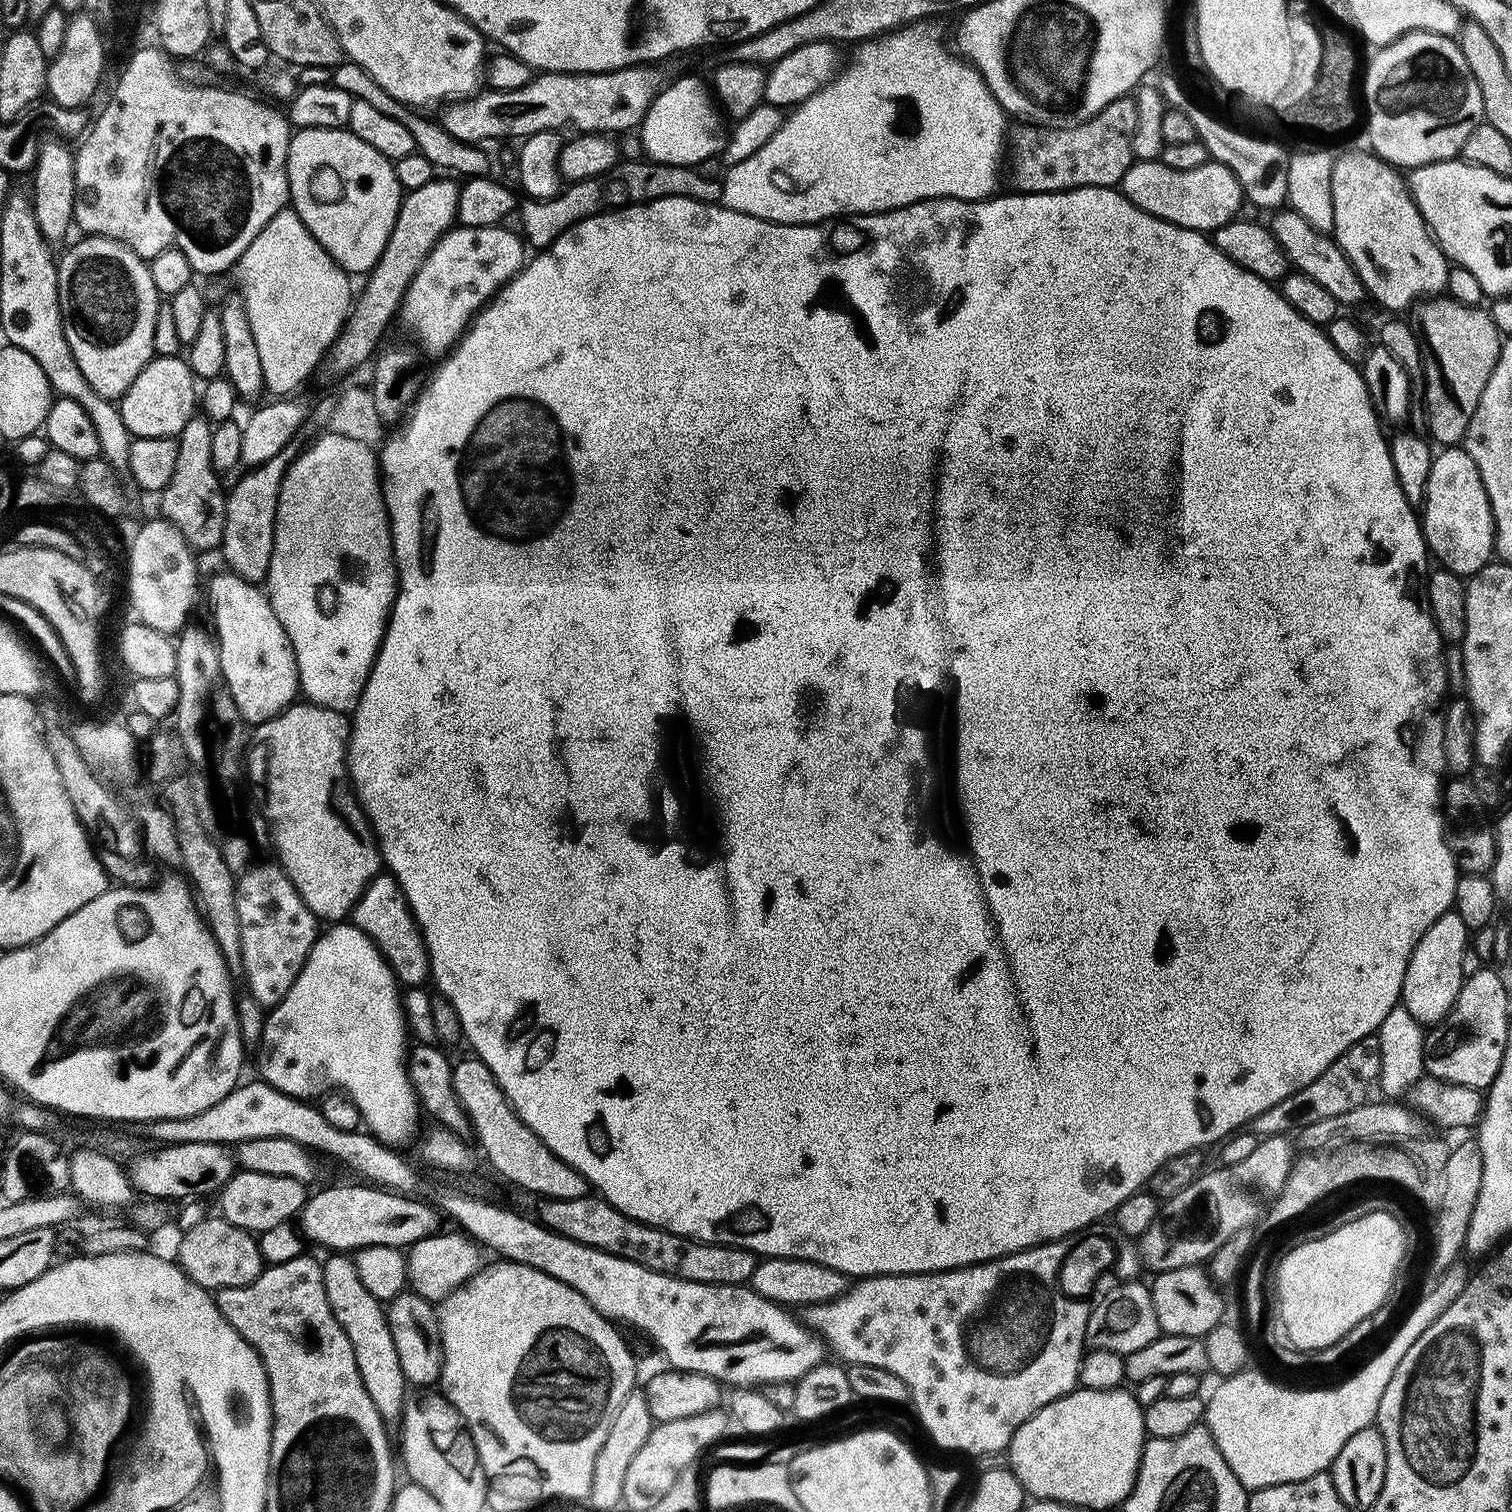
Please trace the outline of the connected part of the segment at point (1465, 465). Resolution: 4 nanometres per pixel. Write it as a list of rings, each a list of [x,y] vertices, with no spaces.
[[[1448,446],[1433,455],[1424,487],[1422,527],[1429,553],[1437,556],[1445,569],[1460,577],[1471,578],[1493,559],[1496,524],[1492,520],[1492,507],[1482,486],[1478,466],[1474,466],[1474,458],[1470,458],[1463,447]]]

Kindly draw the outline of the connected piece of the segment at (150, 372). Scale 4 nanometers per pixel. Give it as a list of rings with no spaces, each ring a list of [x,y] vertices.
[[[175,356],[153,358],[134,378],[134,382],[118,400],[122,422],[133,438],[179,437],[186,422],[198,412],[197,377],[189,368],[187,359]]]

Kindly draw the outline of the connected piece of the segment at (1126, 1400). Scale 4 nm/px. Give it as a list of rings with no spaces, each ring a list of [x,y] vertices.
[[[1077,1387],[1071,1394],[1050,1402],[1046,1406],[1042,1406],[1042,1410],[1035,1412],[1031,1418],[1018,1431],[1013,1434],[1011,1442],[1006,1449],[1007,1463],[1010,1465],[1012,1472],[1018,1478],[1018,1482],[1022,1482],[1025,1493],[1029,1497],[1037,1500],[1058,1500],[1065,1504],[1075,1504],[1077,1509],[1084,1508],[1112,1508],[1123,1504],[1124,1499],[1132,1493],[1132,1488],[1136,1485],[1136,1475],[1140,1469],[1140,1455],[1144,1452],[1144,1442],[1146,1433],[1144,1430],[1144,1408],[1139,1404],[1130,1393],[1125,1390],[1113,1390],[1111,1392],[1103,1392],[1102,1390],[1094,1390],[1093,1388]]]

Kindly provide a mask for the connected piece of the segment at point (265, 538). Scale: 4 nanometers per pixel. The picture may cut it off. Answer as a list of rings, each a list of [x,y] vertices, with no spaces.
[[[278,455],[270,461],[266,461],[264,464],[260,464],[256,467],[249,467],[244,473],[245,476],[233,486],[232,489],[227,489],[226,499],[224,502],[224,535],[220,537],[218,541],[218,552],[224,555],[224,560],[230,571],[235,576],[241,576],[246,582],[255,584],[257,586],[263,585],[268,579],[268,571],[270,570],[270,562],[272,561],[272,551],[274,550],[274,534],[276,533],[276,503],[280,497],[280,482],[284,479],[284,473],[286,471],[286,460],[283,455]]]

